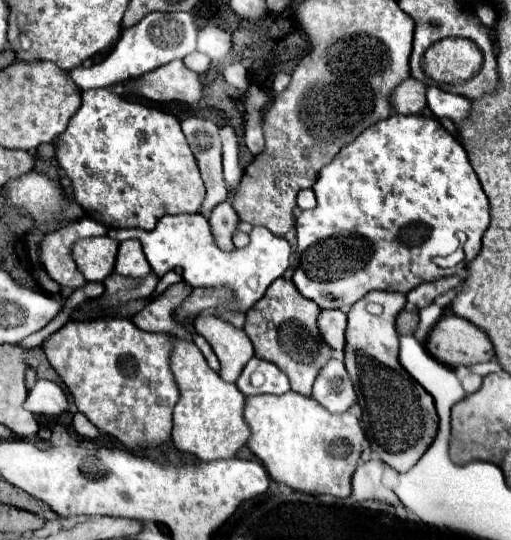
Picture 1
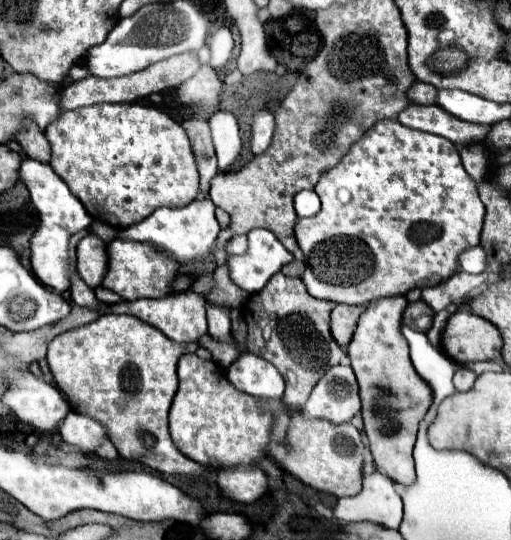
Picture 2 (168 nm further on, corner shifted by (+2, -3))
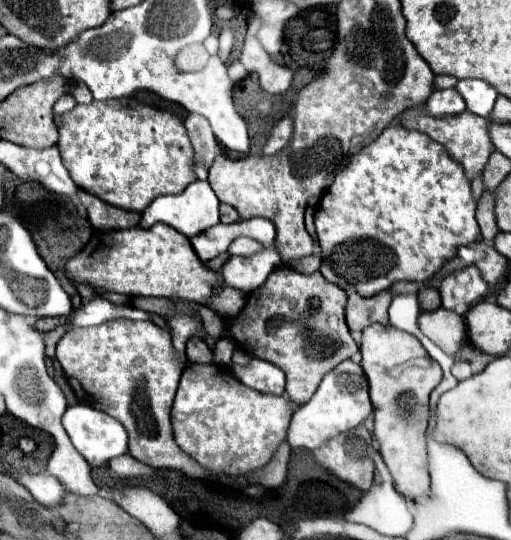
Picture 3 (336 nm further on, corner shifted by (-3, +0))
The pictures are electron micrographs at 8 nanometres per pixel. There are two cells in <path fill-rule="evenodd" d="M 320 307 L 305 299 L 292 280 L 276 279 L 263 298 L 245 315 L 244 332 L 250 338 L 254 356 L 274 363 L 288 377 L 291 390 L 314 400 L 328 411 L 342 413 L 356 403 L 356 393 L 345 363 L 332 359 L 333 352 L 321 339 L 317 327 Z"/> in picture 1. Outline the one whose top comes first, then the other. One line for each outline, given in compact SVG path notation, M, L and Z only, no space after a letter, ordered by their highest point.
M278 278L268 287L263 298L247 311L243 327L252 343L254 356L274 363L288 377L291 390L306 397L311 396L320 368L333 354L318 331L319 313L320 307L305 299L292 280Z
M328 360L313 383L312 398L328 411L342 413L356 403L356 393L345 363Z

